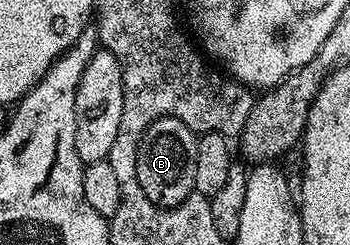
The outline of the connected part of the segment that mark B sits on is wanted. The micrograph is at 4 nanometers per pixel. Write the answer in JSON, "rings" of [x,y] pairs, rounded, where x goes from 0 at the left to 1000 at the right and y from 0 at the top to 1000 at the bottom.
{"rings":[[[457,478],[440,502],[429,502],[411,531],[400,592],[389,608],[389,727],[429,829],[460,837],[469,853],[486,853],[523,837],[554,788],[554,633],[566,633],[563,547],[531,502],[520,502],[506,478]]]}

